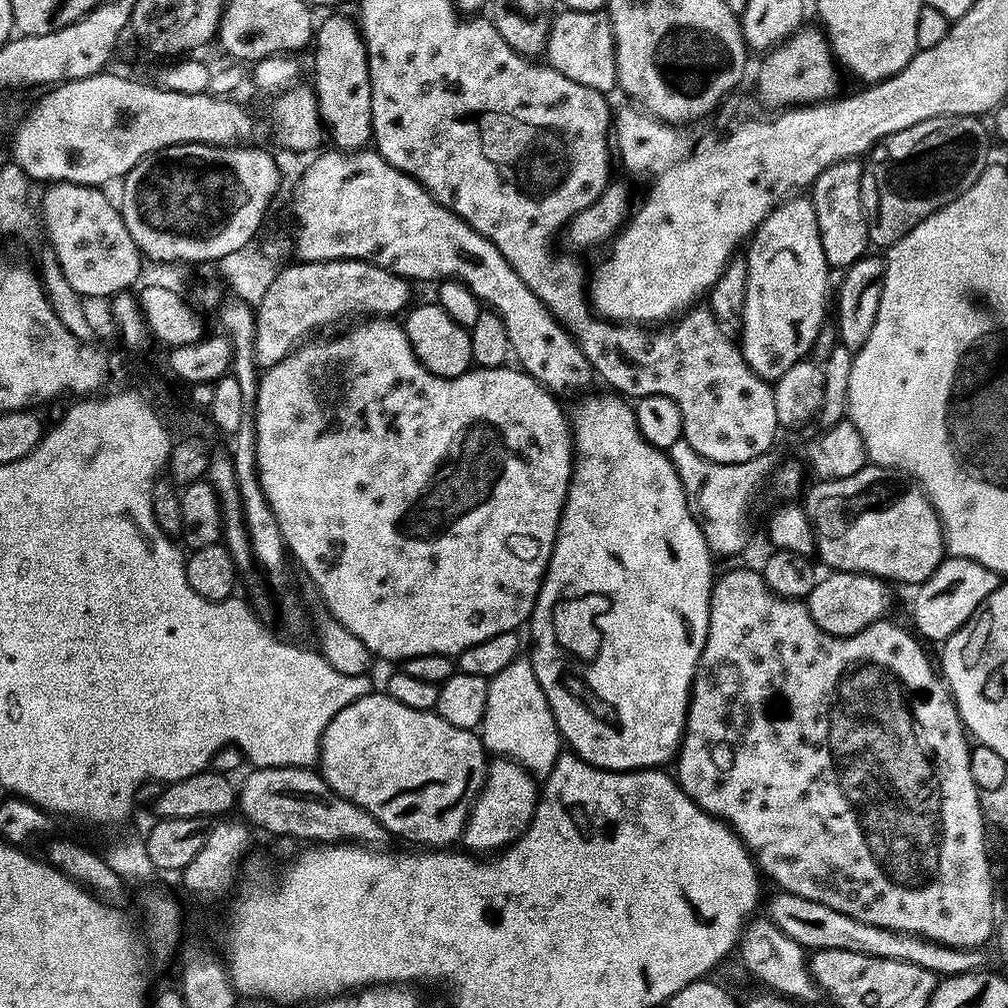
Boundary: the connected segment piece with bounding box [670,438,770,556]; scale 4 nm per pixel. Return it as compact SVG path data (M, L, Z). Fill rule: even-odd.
M683 438L670 449L670 455L674 470L682 482L690 514L698 522L709 549L716 554L721 552L724 556L742 551L748 544L748 507L751 506L752 495L759 490L760 483L767 476L769 479L769 457L759 456L750 462L723 464L702 458Z

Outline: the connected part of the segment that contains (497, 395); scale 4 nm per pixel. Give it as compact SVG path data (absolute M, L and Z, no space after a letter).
M368 318L363 322L356 322L349 332L344 332L341 336L332 336L329 340L324 338L312 338L301 343L292 349L292 353L282 362L274 366L263 369L260 372L260 385L256 391L256 470L260 473L260 485L262 494L266 494L266 502L270 502L270 510L274 510L274 518L278 518L278 530L284 539L284 546L288 549L291 559L300 563L300 568L312 579L314 587L320 591L320 596L324 599L324 604L328 607L327 615L336 620L362 646L366 646L372 651L373 657L384 660L397 660L403 662L410 658L418 658L422 654L442 654L453 658L460 655L462 650L474 646L478 642L486 642L486 638L494 638L494 634L506 634L516 632L520 627L529 623L532 611L536 605L536 599L540 593L540 587L544 581L544 572L548 568L548 563L552 557L552 547L556 541L556 531L560 525L560 515L566 502L568 493L568 483L572 477L572 462L574 459L574 449L572 446L572 433L570 431L570 420L560 409L560 404L555 395L543 388L533 376L527 376L519 367L501 366L499 368L478 368L473 367L461 376L455 376L453 380L445 376L436 376L430 370L426 370L417 360L410 342L406 338L403 327L392 318Z

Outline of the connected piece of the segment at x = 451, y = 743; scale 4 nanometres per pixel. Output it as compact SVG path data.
M373 690L367 696L350 702L350 706L338 710L338 714L334 714L334 718L330 718L330 726L326 726L326 730L320 739L318 771L321 778L328 783L329 790L342 798L346 798L354 806L366 810L366 814L378 818L378 822L382 822L382 826L393 837L401 836L404 840L413 840L414 843L420 844L416 846L427 846L432 850L440 850L445 846L455 845L452 843L455 840L457 843L463 837L464 826L468 822L468 814L472 811L472 801L475 800L476 793L484 784L484 775L488 772L489 763L485 746L473 729L450 726L450 722L446 722L441 716L436 715L435 711L410 710L408 706L402 706L402 702L394 702L394 698L390 698L383 691Z

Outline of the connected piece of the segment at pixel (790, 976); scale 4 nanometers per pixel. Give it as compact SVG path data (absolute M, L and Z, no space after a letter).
M752 918L744 925L738 945L738 956L744 963L744 968L756 980L764 983L765 989L771 990L775 995L785 997L793 1002L799 1000L812 1000L818 996L816 982L812 978L812 971L808 969L809 953L799 944L794 942L774 922L767 918L756 920Z

